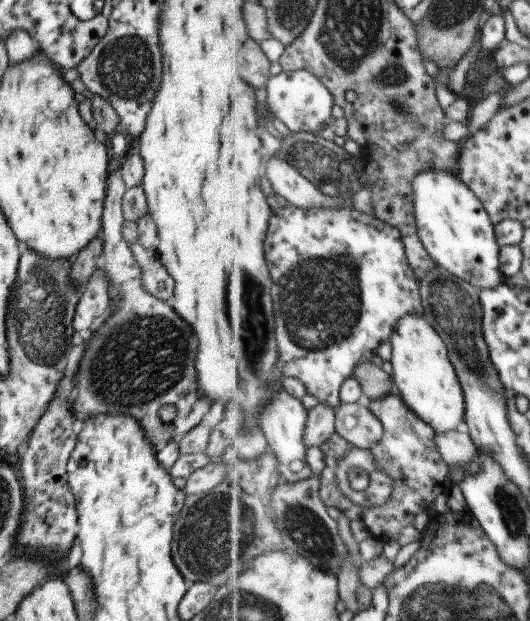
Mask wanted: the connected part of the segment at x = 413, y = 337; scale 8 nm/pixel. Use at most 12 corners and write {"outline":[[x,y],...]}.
{"outline":[[409,315],[391,341],[404,401],[438,433],[466,420],[442,333]]}

